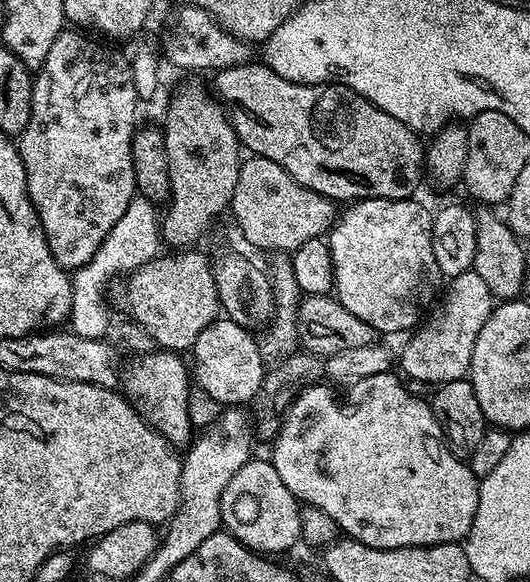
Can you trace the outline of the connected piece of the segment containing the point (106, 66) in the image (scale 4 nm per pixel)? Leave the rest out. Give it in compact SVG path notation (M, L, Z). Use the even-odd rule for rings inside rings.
M65 30L59 35L57 42L53 42L53 46L49 49L49 58L45 58L45 62L39 67L37 75L34 77L31 86L29 122L25 126L23 135L18 137L17 140L19 157L23 159L23 165L25 166L27 193L33 202L35 213L39 215L39 225L43 227L49 250L53 254L53 258L64 270L74 270L85 266L89 262L89 258L93 258L93 254L97 254L97 250L101 246L101 242L109 234L109 230L113 230L113 226L117 226L117 221L121 218L121 214L125 214L129 202L134 200L137 195L135 179L133 178L131 139L137 127L135 107L140 107L141 101L137 90L133 86L131 65L126 59L122 60L117 53L110 52L109 49L102 48L99 44L94 44L90 38L92 39L90 35L79 30Z

